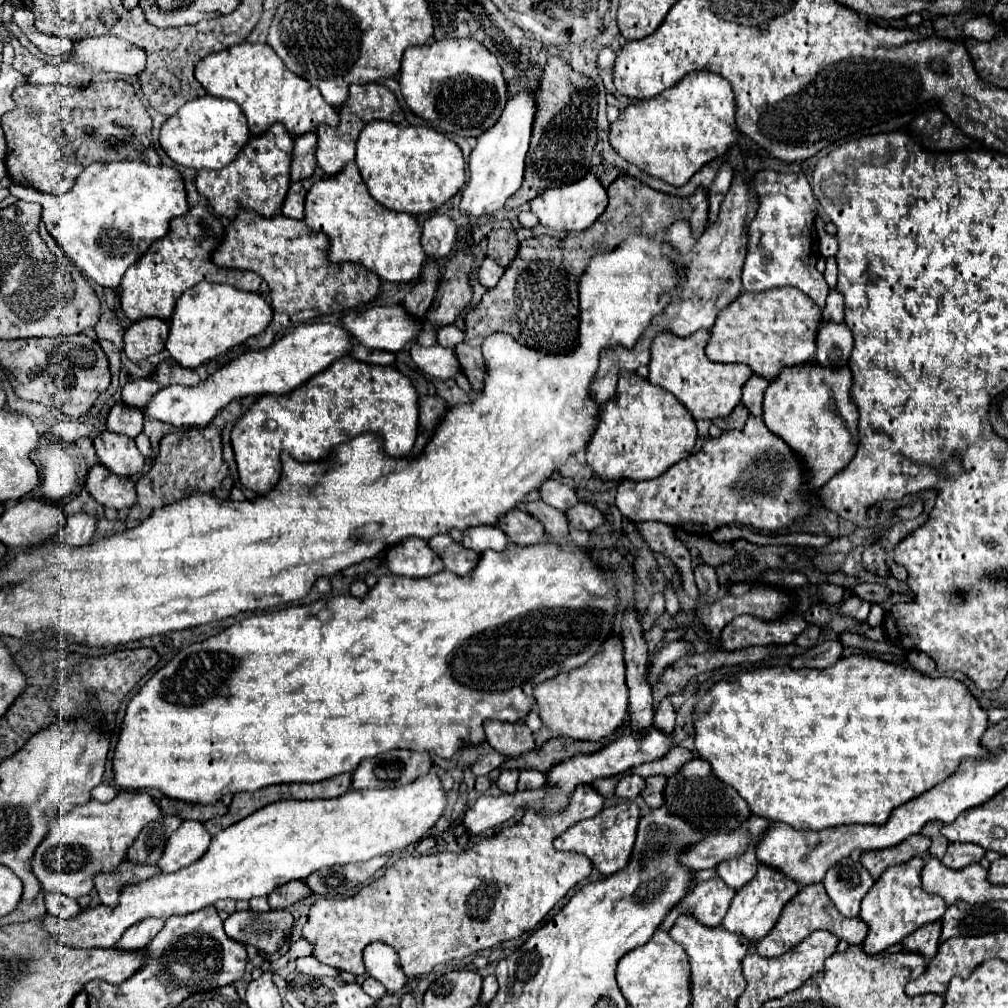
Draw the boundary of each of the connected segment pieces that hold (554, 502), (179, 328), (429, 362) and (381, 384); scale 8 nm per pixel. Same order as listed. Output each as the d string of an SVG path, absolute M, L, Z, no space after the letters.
M553 478L547 480L543 486L539 486L539 494L545 504L551 504L553 508L559 508L559 510L567 510L577 504L575 490Z
M201 282L185 290L177 300L175 312L169 320L169 338L165 348L171 358L183 368L197 368L203 362L213 360L221 352L231 350L237 344L243 344L247 338L257 336L271 322L269 304L255 292L237 290L227 284Z
M415 344L411 348L411 356L417 362L417 366L441 380L451 380L459 374L459 362L453 350L441 348L441 346L431 346L431 348L421 348Z
M344 356L285 396L265 394L257 398L235 424L231 444L241 484L253 494L267 494L279 484L283 452L297 462L319 462L331 458L343 442L361 434L377 434L389 456L405 458L417 440L417 426L419 394L407 376L393 366L365 364Z

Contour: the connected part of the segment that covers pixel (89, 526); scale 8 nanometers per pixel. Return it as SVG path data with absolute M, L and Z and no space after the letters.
M85 512L75 514L67 520L67 524L61 528L57 538L67 546L75 546L75 548L87 546L95 532L95 524L97 524L97 520L93 516L87 516Z

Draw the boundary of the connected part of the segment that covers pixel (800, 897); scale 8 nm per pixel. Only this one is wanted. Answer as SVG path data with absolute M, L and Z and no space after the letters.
M811 884L811 886L805 886L803 890L799 890L795 894L795 898L787 902L787 906L783 908L783 914L777 920L775 928L771 930L771 934L767 938L757 942L755 952L759 956L767 956L767 958L783 956L785 952L789 952L793 946L797 946L803 938L807 938L815 930L833 932L839 940L845 940L845 942L857 944L857 946L861 946L865 936L867 936L867 926L865 926L865 922L861 918L843 918L837 912L837 908L829 902L829 896L825 894L825 888L821 884Z

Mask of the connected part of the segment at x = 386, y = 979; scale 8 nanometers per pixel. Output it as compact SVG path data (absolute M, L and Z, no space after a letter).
M373 942L365 948L363 960L367 966L367 974L379 980L387 992L395 994L407 986L407 976L399 966L399 958L395 950L383 942Z

